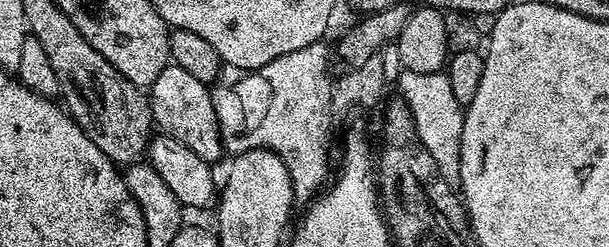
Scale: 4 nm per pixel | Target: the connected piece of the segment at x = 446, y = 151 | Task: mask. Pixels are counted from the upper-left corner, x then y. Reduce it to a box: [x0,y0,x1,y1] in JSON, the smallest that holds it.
[399,72,465,183]

